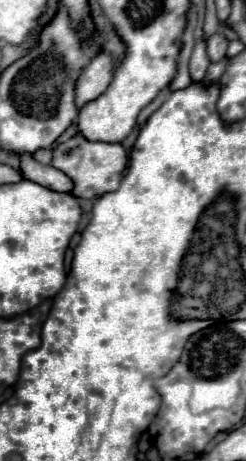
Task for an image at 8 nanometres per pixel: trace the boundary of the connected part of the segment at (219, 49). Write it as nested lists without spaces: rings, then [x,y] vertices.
[[[214,33],[208,39],[208,55],[210,61],[220,61],[226,57],[226,49],[228,49],[228,39],[222,33]]]

